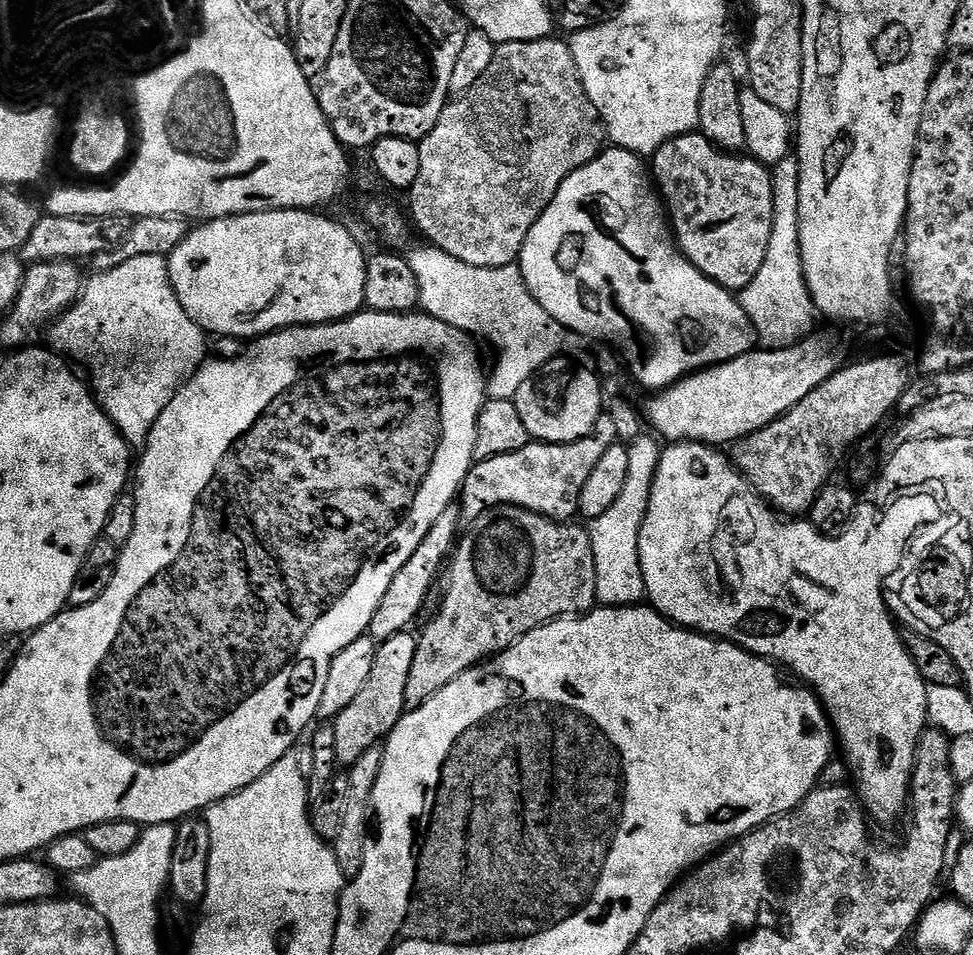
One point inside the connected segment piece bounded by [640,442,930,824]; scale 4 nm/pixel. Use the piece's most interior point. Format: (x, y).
(716, 559)

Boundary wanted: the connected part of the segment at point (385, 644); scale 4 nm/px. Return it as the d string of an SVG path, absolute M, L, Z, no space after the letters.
M411 631L394 634L394 638L386 638L376 645L374 654L374 667L370 670L370 678L366 686L355 696L354 702L338 714L332 729L334 730L337 761L341 765L350 766L366 750L377 747L381 742L387 741L388 735L398 726L404 717L404 695L406 682L410 679L410 666L414 666L414 654L418 651L418 639Z

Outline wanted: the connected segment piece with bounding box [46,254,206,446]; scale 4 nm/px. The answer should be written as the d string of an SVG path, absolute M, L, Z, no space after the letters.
M146 254L142 258L130 258L130 262L122 262L108 272L97 272L91 278L93 280L85 283L76 303L52 321L46 332L47 343L65 357L81 360L92 371L90 384L100 407L114 421L128 445L143 446L147 444L150 430L154 422L158 422L162 410L170 406L177 392L205 363L206 333L193 322L190 314L186 314L186 310L182 310L182 302L178 302L178 294L174 294L170 282L165 257Z

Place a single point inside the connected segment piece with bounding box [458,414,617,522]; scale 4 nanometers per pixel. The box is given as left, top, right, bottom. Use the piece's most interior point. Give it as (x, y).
(547, 478)

